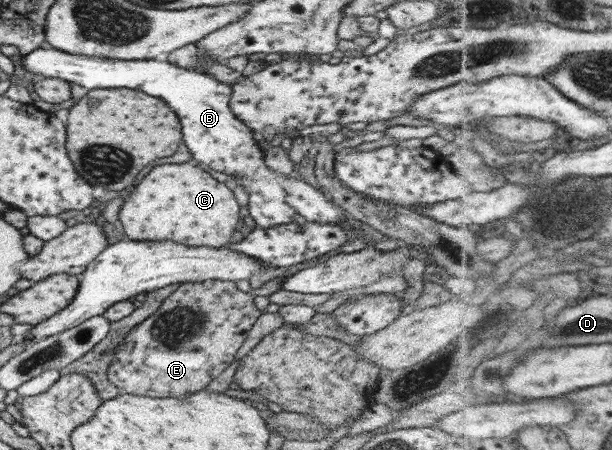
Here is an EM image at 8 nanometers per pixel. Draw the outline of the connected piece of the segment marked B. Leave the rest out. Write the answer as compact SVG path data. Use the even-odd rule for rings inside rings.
M42 47L23 55L21 62L28 74L42 75L44 80L60 83L74 82L74 84L80 84L80 86L90 88L90 90L94 90L94 88L138 88L146 94L150 94L150 96L158 96L164 102L168 102L168 106L178 114L180 122L184 124L182 126L184 144L188 146L188 150L192 152L196 162L206 164L212 170L233 175L232 186L238 190L239 194L248 194L249 212L250 216L256 221L255 227L270 228L289 223L306 224L306 222L340 226L341 222L344 223L352 219L344 209L333 203L327 192L322 193L322 190L319 191L312 187L297 175L279 176L277 171L273 171L264 165L266 152L263 152L259 148L259 143L254 140L255 132L249 126L237 120L229 108L229 100L232 98L232 85L224 84L224 82L214 79L206 72L180 68L168 61L161 62L155 59L116 60L86 56L85 54L70 54L55 48Z

